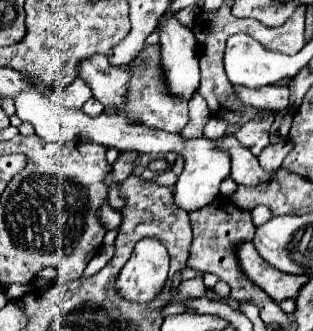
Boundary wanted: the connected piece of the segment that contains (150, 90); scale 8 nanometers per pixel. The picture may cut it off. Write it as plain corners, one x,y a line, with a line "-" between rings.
145,46
137,56
137,62
131,66
131,84
129,84
129,106
125,106
125,116
131,118
135,112
141,118
143,126
159,128
165,132
181,132
183,126
189,122
187,116
187,102
177,100
167,94
167,86
163,80
163,70
159,66
159,46

